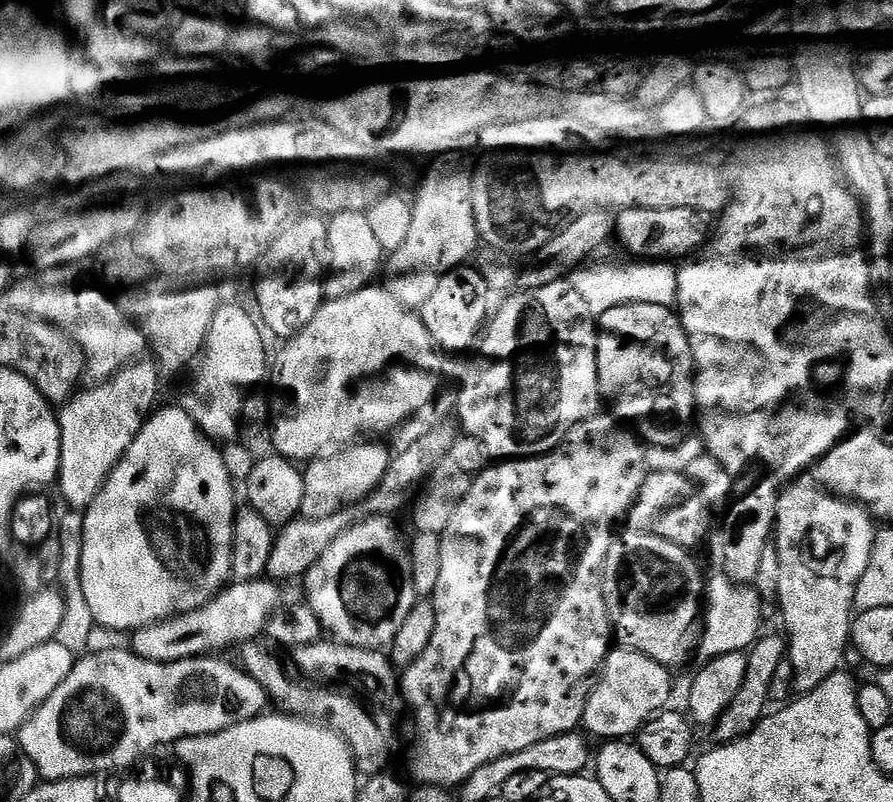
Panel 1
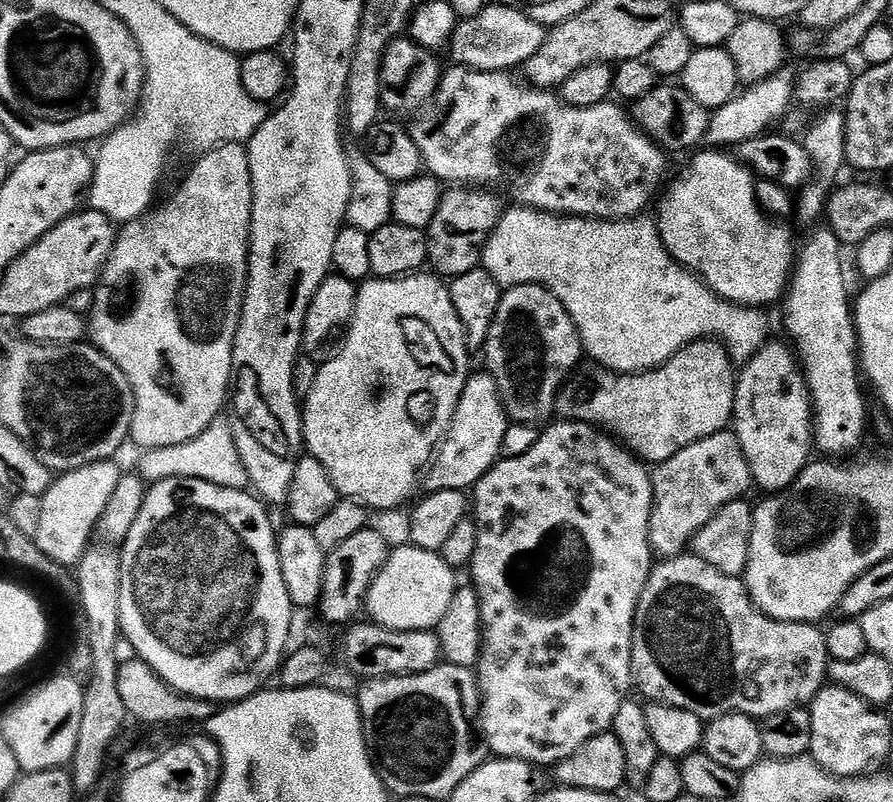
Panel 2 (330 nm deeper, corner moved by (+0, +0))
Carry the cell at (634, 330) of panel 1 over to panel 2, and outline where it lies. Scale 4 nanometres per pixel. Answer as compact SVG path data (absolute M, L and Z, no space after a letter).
M719 339L695 340L665 362L661 368L654 368L650 372L600 375L604 376L593 378L589 392L580 388L575 396L574 393L565 391L562 396L562 412L564 408L565 414L568 415L565 417L582 424L590 424L611 434L633 456L649 465L666 462L674 458L678 450L702 438L710 438L710 434L723 432L733 423L738 372L734 367L732 355Z

